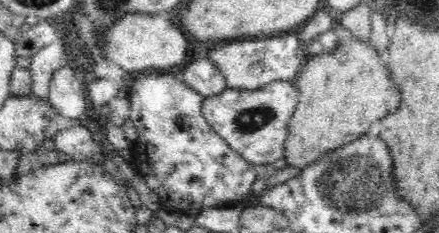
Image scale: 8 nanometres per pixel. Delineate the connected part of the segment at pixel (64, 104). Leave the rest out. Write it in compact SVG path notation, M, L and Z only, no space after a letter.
M68 65L54 73L49 86L48 101L55 107L57 114L79 119L85 112L85 102L88 100L81 86L82 81Z

